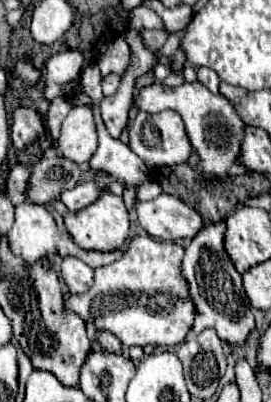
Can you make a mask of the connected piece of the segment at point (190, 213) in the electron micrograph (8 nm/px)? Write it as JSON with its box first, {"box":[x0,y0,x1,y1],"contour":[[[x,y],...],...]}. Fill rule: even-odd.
{"box":[137,194,205,240],"contour":[[[161,194],[155,200],[141,202],[137,214],[139,224],[151,236],[161,240],[191,240],[205,226],[203,216],[193,206],[171,194]]]}

